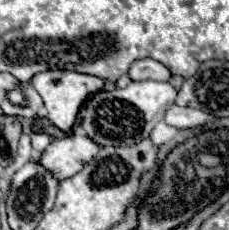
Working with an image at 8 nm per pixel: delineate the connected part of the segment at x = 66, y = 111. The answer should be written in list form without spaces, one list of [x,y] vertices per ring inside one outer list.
[[[46,70],[38,72],[30,84],[42,96],[52,124],[64,132],[70,132],[80,106],[92,94],[102,90],[104,80],[72,70]]]

